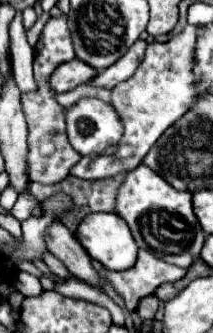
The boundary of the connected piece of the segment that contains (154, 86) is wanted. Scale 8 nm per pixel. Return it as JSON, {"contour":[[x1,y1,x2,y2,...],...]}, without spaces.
{"contour":[[187,25,179,35,165,43,149,43,139,69,127,79,111,89,111,99,115,111,121,115,125,133,117,145,105,149,95,157,81,157,77,165,71,167,71,175,81,179,105,179,121,171,135,169,153,143,163,135,163,131,173,125,197,99,197,79,193,77,193,51,195,51,195,25]]}

